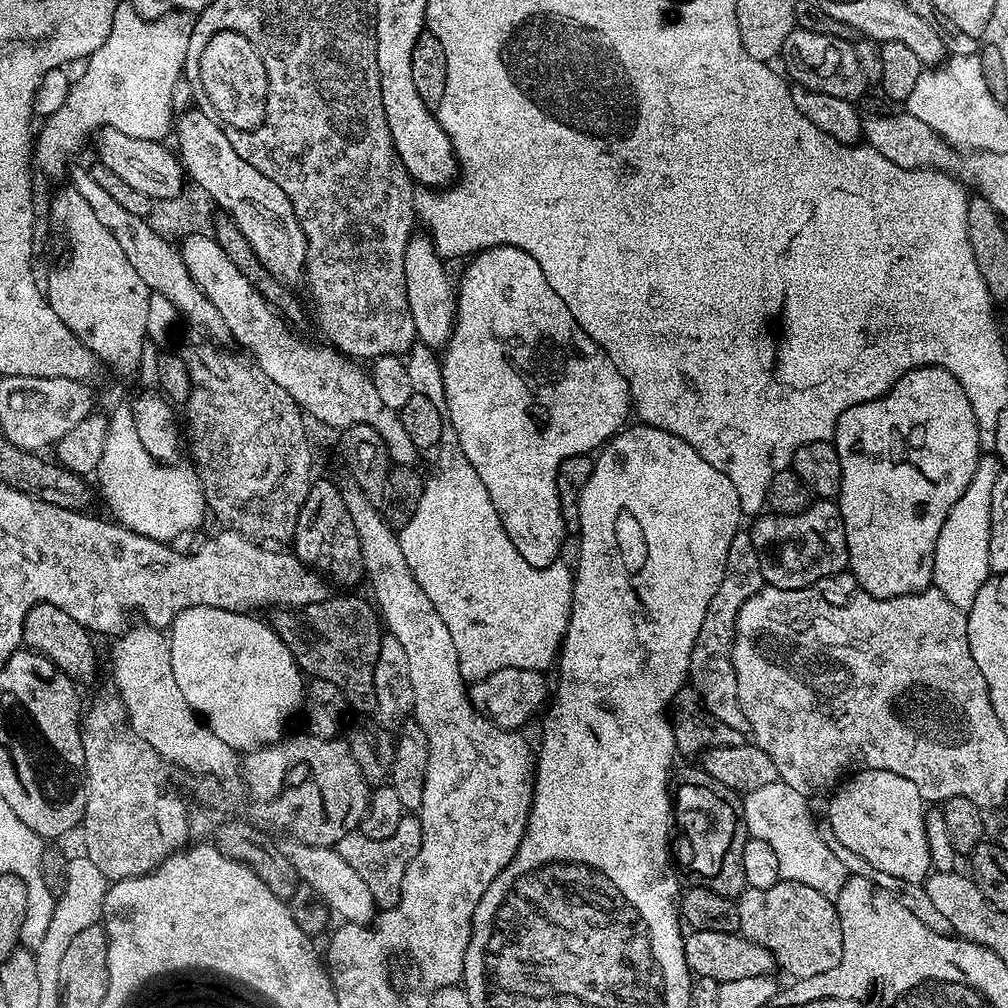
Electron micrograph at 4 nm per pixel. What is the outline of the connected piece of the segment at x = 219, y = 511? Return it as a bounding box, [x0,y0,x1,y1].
[182,338,314,546]

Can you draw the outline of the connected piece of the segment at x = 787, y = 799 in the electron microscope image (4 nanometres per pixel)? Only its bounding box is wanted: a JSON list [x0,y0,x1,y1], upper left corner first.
[742,782,849,898]

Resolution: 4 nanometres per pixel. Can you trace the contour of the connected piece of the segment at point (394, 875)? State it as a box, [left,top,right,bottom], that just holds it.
[334,814,422,906]

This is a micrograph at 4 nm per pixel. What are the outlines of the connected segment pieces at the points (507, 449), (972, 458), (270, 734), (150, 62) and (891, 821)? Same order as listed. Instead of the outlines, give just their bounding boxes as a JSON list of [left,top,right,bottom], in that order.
[[442,244,632,568],[834,366,982,600],[167,606,306,750],[34,2,190,176],[826,768,933,884]]

